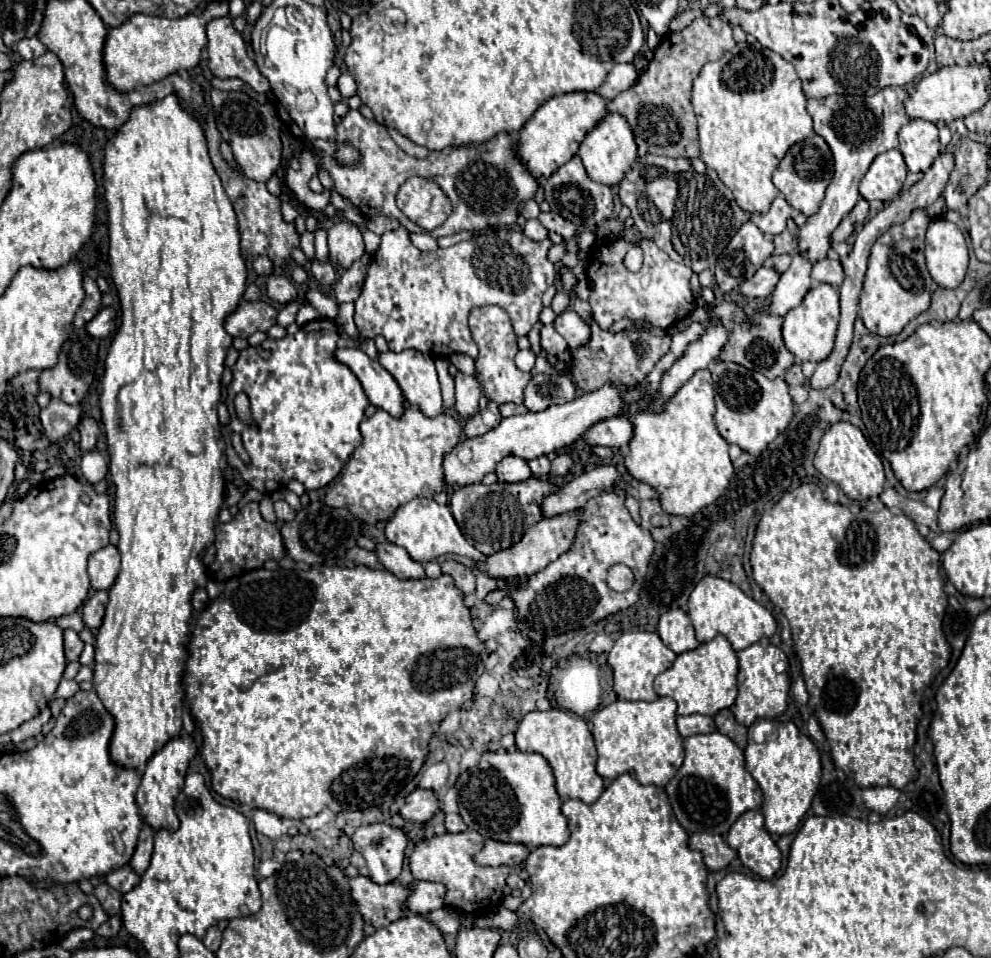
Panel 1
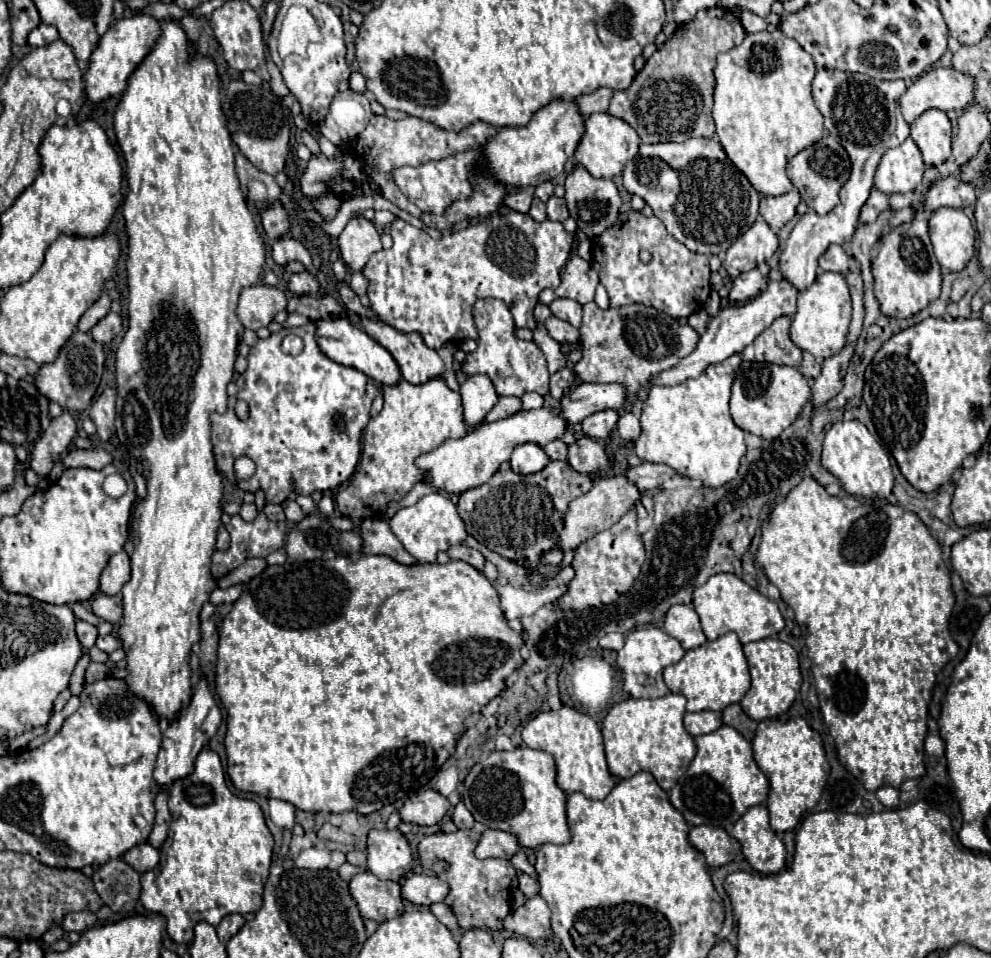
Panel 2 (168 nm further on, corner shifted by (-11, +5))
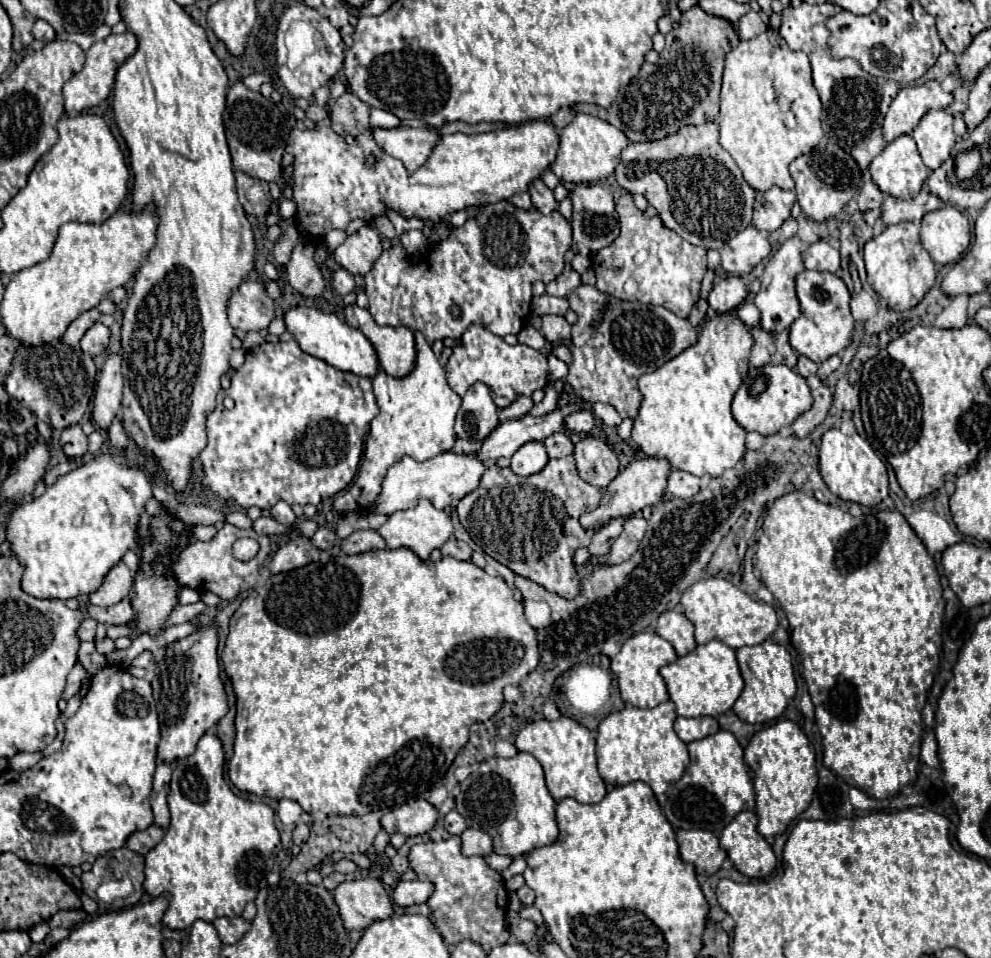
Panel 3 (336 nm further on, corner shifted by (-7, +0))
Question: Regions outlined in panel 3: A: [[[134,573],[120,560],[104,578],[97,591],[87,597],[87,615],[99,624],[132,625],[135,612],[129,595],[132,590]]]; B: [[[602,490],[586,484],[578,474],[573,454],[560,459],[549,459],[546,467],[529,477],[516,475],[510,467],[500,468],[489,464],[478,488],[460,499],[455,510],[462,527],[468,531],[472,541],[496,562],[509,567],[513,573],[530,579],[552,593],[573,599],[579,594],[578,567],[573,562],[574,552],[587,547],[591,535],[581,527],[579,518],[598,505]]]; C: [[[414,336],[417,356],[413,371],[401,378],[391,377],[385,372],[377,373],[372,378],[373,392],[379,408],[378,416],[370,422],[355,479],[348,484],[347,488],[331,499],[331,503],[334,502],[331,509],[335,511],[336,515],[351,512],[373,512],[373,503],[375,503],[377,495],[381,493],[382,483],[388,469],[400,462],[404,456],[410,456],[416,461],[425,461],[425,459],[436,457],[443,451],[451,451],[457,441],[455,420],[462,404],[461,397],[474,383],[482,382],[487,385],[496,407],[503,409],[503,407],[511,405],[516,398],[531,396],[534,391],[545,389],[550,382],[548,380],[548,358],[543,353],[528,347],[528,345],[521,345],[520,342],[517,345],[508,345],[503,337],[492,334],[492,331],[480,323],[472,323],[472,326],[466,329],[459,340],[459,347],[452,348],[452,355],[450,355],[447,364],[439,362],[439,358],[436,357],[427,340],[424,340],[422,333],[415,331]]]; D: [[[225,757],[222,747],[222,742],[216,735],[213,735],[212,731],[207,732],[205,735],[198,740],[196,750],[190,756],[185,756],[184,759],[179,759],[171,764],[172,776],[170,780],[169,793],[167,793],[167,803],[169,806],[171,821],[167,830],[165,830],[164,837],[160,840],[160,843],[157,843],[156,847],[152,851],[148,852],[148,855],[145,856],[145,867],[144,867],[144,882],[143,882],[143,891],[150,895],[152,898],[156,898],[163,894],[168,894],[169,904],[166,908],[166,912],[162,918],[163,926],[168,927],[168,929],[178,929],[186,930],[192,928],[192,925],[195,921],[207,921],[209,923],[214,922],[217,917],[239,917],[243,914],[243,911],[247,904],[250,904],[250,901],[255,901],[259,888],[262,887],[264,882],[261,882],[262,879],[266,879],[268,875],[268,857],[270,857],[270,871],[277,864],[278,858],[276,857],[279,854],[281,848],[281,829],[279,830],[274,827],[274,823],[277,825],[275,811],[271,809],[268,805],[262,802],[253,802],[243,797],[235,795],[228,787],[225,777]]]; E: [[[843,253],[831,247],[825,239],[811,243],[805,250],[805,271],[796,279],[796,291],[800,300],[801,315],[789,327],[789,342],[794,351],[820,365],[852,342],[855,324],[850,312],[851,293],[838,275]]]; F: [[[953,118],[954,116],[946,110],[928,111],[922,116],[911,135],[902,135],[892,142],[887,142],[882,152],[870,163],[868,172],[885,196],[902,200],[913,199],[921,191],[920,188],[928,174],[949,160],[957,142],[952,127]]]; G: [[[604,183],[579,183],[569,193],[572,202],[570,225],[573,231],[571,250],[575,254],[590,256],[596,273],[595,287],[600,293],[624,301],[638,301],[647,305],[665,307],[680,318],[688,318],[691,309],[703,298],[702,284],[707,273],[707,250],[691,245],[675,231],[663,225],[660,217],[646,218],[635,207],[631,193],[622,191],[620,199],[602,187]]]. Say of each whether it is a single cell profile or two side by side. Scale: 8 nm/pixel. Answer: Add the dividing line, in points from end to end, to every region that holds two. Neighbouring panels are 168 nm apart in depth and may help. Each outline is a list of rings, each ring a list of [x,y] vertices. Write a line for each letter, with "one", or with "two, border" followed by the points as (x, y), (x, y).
A: two, border (128, 598), (124, 598), (109, 606), (88, 603)
B: one
C: two, border (444, 364), (446, 382), (460, 397)
D: one
E: two, border (805, 270), (827, 270), (837, 274)
F: two, border (911, 135), (923, 164), (930, 171)
G: two, border (615, 199), (614, 210), (618, 218), (618, 234), (606, 246), (603, 246), (590, 256)

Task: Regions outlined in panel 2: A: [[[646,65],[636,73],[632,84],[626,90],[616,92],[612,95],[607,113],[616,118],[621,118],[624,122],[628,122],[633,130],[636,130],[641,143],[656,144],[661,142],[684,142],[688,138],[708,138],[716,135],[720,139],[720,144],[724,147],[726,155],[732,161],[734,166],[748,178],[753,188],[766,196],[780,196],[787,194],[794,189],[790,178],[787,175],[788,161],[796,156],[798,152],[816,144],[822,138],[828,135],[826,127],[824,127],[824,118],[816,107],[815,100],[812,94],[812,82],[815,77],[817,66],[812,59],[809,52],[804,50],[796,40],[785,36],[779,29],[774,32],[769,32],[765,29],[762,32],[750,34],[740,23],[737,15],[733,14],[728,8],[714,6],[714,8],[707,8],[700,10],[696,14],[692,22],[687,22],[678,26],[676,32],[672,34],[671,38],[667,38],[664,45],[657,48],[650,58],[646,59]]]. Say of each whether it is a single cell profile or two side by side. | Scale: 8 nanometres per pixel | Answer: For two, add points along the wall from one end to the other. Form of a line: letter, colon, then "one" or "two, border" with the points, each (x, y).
A: two, border (746, 32), (738, 45), (722, 50), (716, 57), (711, 110), (715, 134)

